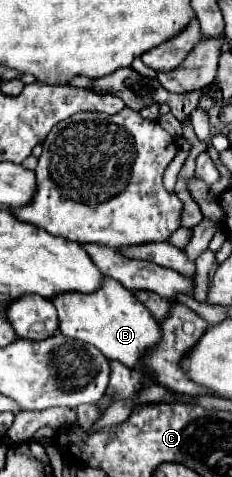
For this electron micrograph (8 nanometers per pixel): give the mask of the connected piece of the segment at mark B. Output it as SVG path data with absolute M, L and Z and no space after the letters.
M104 278L104 286L94 294L60 294L52 300L60 316L60 330L64 336L96 346L108 360L118 360L130 370L146 372L148 352L160 344L160 326L158 320L150 314L138 298L126 290L120 282Z

